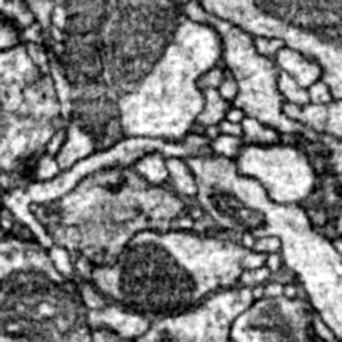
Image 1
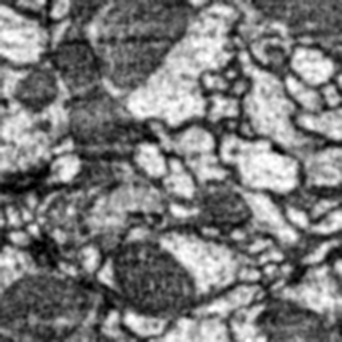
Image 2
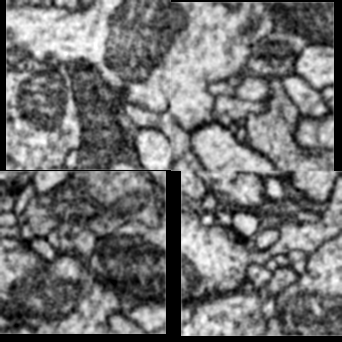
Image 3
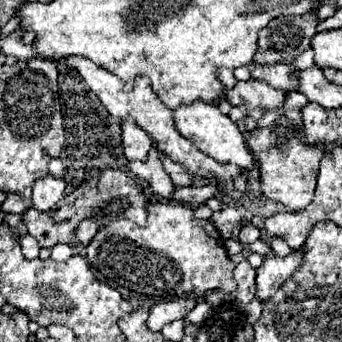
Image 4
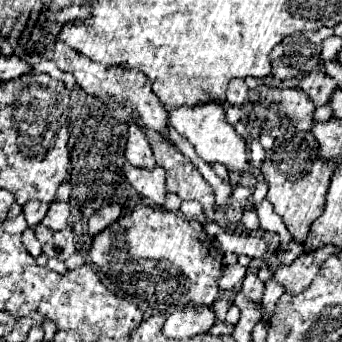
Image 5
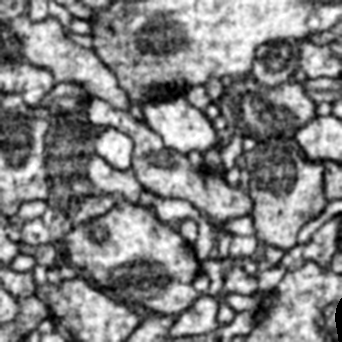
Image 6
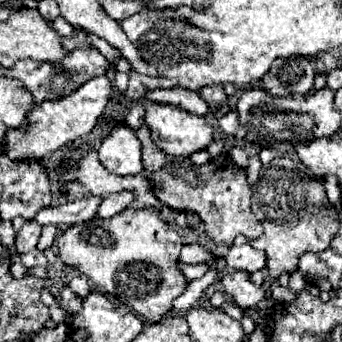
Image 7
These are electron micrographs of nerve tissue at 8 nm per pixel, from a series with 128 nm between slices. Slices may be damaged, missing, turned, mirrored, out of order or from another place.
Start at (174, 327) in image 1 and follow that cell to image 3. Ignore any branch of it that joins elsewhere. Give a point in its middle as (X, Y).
(221, 329)

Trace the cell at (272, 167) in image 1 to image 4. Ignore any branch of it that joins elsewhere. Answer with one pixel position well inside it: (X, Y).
(214, 135)

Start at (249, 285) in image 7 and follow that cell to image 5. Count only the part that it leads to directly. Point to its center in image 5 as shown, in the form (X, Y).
(252, 288)

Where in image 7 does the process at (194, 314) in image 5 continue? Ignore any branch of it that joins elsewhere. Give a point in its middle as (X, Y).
(213, 328)

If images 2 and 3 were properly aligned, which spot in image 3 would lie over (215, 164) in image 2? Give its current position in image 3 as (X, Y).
(206, 166)

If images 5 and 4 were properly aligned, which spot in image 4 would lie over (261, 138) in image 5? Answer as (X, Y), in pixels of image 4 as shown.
(252, 126)

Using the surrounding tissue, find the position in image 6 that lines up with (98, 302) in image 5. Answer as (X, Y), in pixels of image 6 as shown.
(83, 306)

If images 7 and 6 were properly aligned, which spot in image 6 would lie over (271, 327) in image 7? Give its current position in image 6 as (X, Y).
(271, 314)

